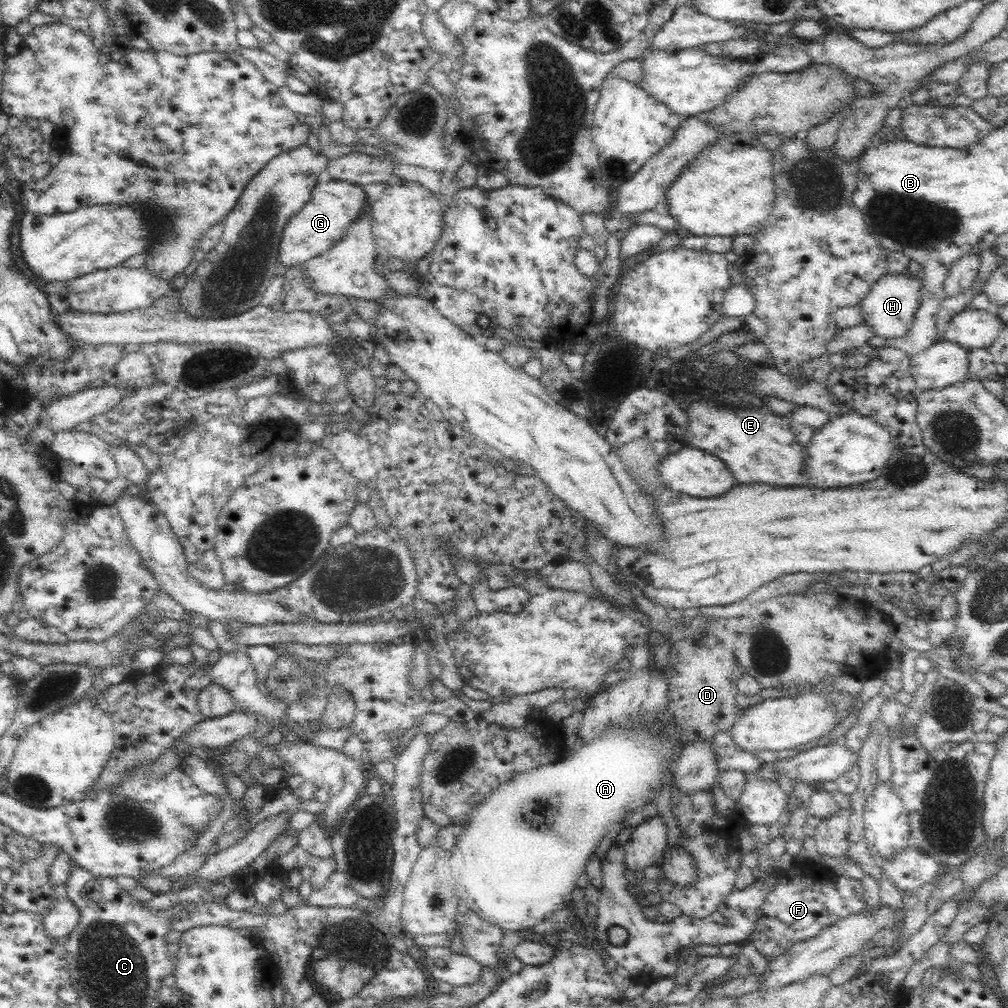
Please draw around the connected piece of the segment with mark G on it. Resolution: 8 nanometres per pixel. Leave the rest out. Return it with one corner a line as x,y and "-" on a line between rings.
322,177
312,188
312,194
302,208
286,221
278,247
279,265
293,267
308,262
311,258
328,250
344,234
348,223
358,216
366,196
362,186

